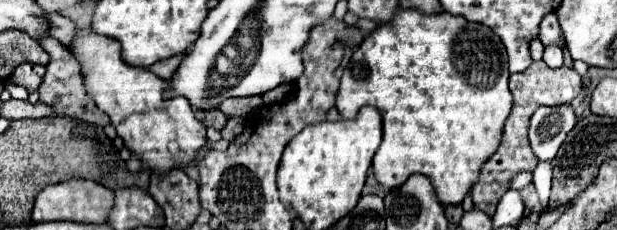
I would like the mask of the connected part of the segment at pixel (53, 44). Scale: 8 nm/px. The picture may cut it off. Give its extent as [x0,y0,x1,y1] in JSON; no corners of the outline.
[39,36,109,126]

